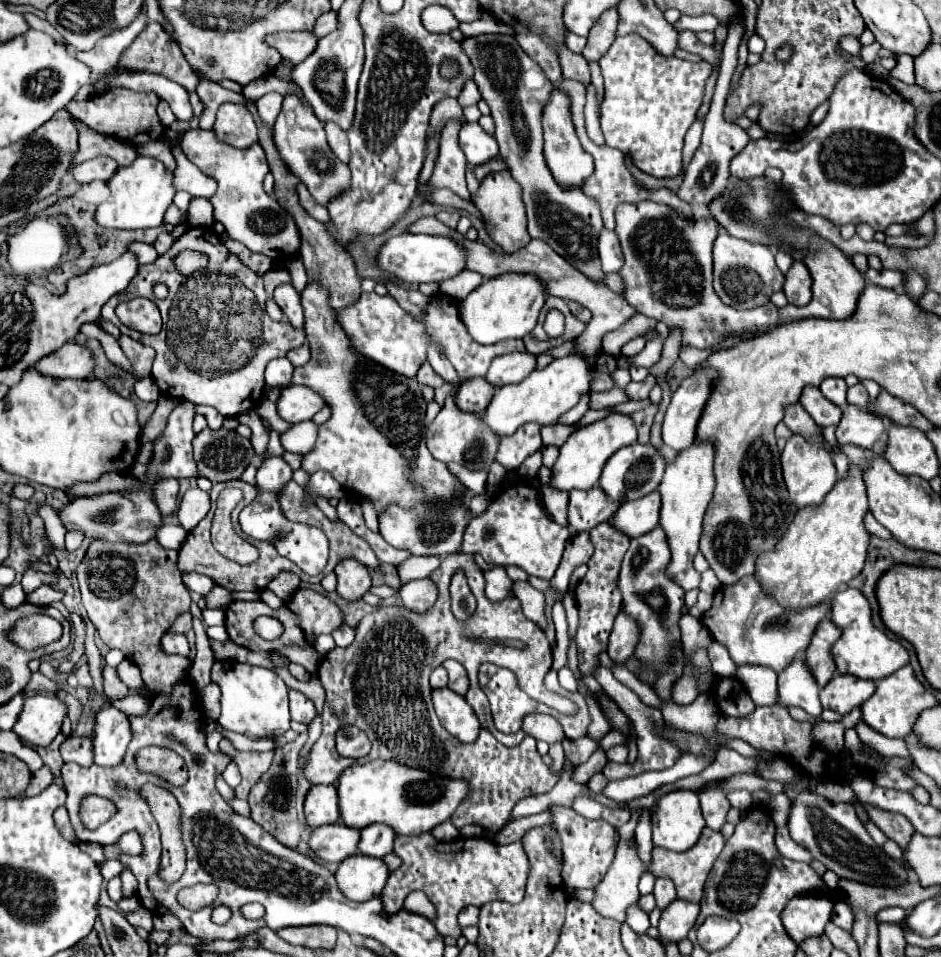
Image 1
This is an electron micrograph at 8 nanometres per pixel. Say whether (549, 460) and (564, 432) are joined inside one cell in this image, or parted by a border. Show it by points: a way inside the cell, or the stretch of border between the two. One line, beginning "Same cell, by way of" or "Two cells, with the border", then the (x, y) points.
Two cells, with the border (543, 444), (558, 446), (559, 448)

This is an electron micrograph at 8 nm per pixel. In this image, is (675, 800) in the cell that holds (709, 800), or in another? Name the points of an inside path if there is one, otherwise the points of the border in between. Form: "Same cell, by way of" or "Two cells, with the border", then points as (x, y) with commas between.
Two cells, with the border (698, 791), (700, 807), (704, 816), (704, 821), (706, 822), (706, 826)

